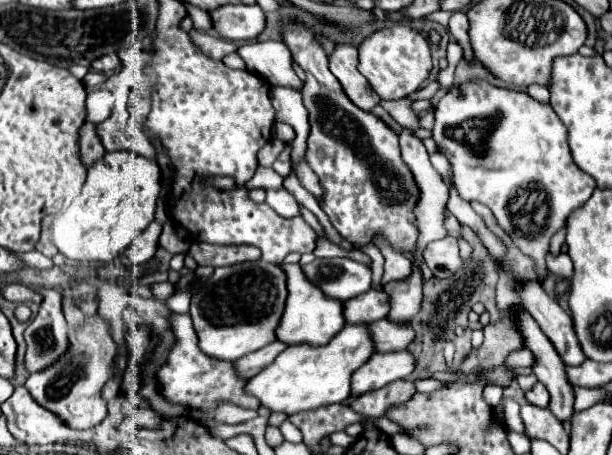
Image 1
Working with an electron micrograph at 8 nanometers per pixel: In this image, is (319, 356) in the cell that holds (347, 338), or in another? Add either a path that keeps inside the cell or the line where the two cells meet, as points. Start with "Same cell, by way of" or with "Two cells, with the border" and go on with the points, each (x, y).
Same cell, by way of (333, 347)

